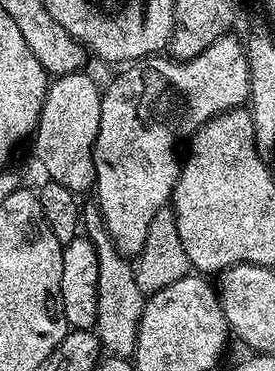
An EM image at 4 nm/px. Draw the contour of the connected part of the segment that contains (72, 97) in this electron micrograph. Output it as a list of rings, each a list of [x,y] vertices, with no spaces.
[[[74,71],[70,75],[59,75],[46,88],[44,105],[38,118],[38,125],[32,132],[34,139],[34,155],[42,162],[47,171],[49,182],[64,185],[64,189],[75,193],[91,190],[94,187],[94,142],[100,129],[100,105],[102,91],[94,84],[94,79],[82,71]]]

